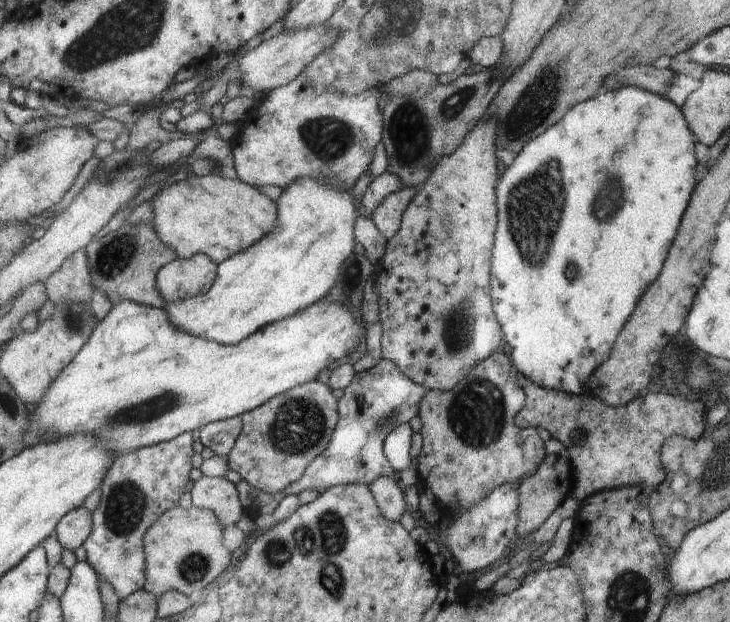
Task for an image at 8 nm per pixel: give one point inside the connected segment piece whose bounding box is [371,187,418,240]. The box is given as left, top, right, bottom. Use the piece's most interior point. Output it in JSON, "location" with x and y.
{"location":[387,216]}

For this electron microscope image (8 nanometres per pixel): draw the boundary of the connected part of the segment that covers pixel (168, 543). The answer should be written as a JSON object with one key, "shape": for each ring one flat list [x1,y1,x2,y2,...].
{"shape":[[203,507,172,508,150,528,145,552,150,552,150,584,146,591,159,598,170,591,189,596,204,590,230,564,230,550,222,544,222,524,212,509]]}

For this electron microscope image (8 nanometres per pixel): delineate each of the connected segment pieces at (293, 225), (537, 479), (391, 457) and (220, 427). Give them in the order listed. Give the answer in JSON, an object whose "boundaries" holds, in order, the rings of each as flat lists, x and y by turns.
{"boundaries":[[[302,178,282,189,277,204,282,204,282,228,278,228,274,236,266,237,262,244,254,244,250,252,242,252,242,256,234,256,234,260,226,260,226,264,218,265,216,283,208,293,164,304,162,310,165,310,174,327,203,340,222,345,238,345,270,324,304,311,328,294,340,274,342,262,350,256,354,248,352,226,360,214,354,206,352,196,341,187]],[[546,456,538,466,536,473,518,484,516,535,539,533,553,511,566,498,573,495,574,486,574,468,568,457]],[[408,423,400,424,386,437,384,455,394,470,403,471,411,464,411,441,413,431]],[[239,416,206,424,198,430,200,441,205,449,215,453,218,457,227,458,234,449,242,426]]]}

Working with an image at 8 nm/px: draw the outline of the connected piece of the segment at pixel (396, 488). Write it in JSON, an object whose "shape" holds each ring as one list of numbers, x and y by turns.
{"shape":[[381,477,370,484,368,488,373,490,381,516,392,523,399,522,407,511,404,489,400,483,394,482,390,478]]}

